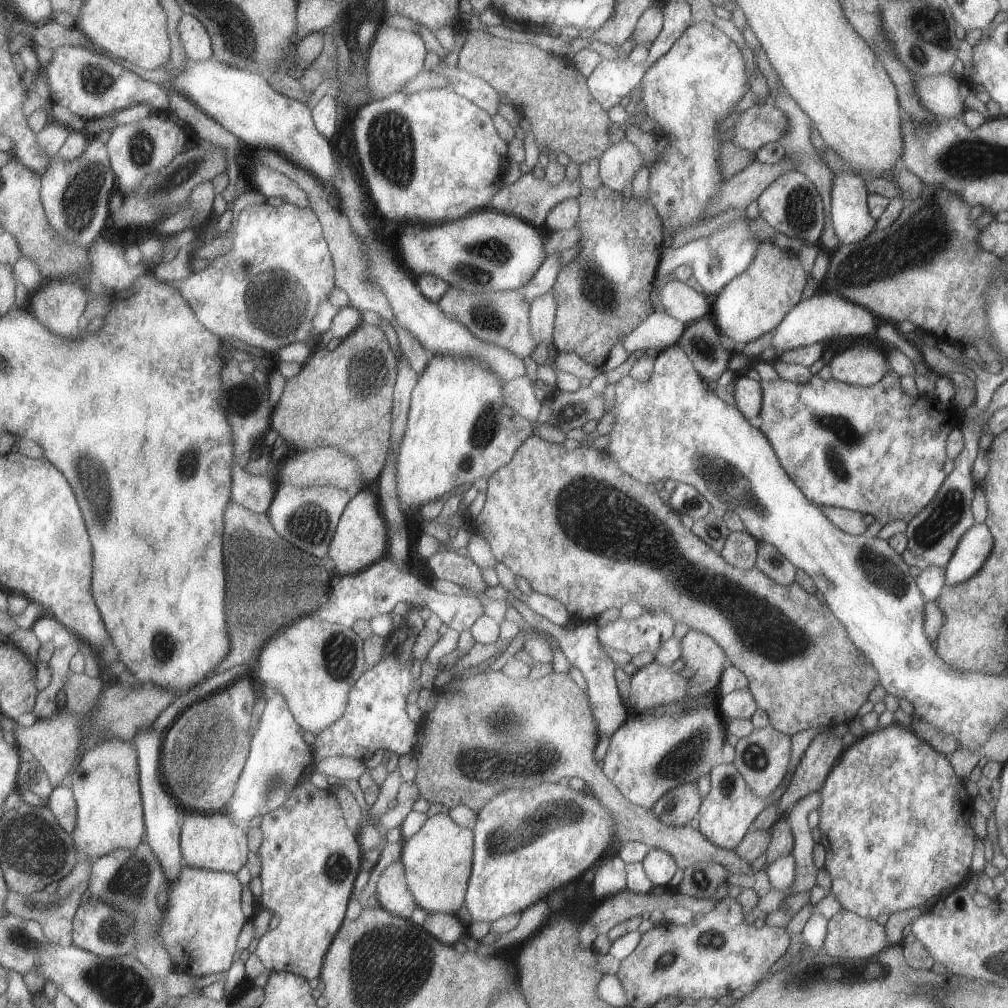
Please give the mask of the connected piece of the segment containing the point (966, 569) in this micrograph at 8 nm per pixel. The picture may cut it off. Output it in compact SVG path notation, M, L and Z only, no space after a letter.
M975 523L964 536L946 566L945 584L956 586L976 576L994 548L994 539L986 523Z

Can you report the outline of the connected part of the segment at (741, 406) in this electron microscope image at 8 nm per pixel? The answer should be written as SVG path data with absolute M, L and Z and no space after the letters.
M735 376L734 380L734 400L738 410L744 414L744 418L759 428L762 424L760 410L762 410L762 386L760 381L755 381L747 376Z

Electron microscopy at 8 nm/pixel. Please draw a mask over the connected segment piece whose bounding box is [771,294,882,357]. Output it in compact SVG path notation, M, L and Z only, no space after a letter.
M816 294L800 301L790 312L786 313L784 320L773 331L771 345L777 352L777 357L786 350L807 347L822 343L832 338L864 338L875 339L876 330L882 320L876 318L870 310L838 296L838 294Z

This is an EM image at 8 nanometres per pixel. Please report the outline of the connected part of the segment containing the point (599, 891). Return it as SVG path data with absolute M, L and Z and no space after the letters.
M617 852L602 856L590 887L595 899L602 901L627 888L626 863Z

